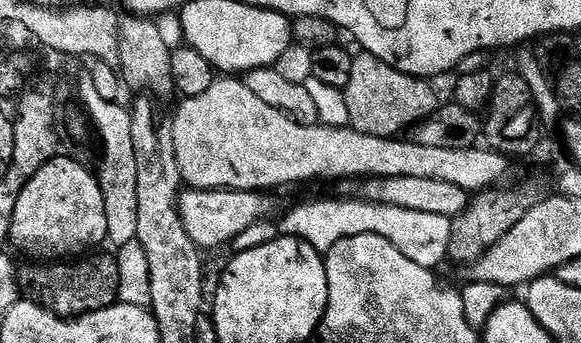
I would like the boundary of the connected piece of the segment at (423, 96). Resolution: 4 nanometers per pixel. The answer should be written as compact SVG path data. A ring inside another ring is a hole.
M356 55L353 62L353 74L349 74L349 86L342 89L345 106L349 110L350 127L357 129L361 134L395 138L403 134L406 128L414 129L423 121L432 119L440 107L441 100L435 97L434 90L427 84L430 83L426 79L398 72L396 68L381 62L376 56Z

